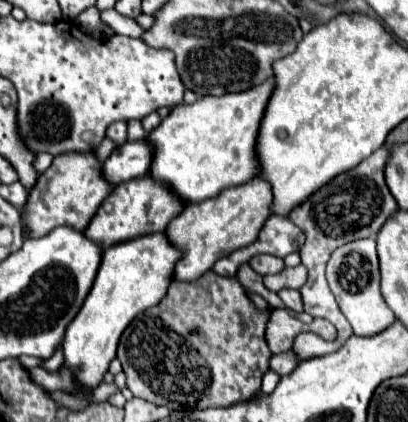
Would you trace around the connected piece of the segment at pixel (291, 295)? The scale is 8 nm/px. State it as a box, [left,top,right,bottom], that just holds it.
[278,289,303,312]

